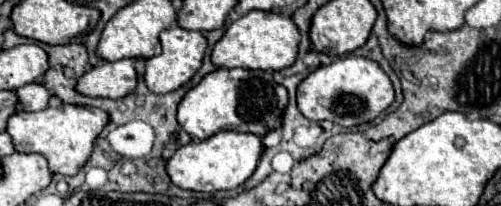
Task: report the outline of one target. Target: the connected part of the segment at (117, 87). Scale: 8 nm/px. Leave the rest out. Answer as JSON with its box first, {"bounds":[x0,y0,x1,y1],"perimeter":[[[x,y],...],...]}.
{"bounds":[76,60,138,98],"perimeter":[[[116,60],[104,62],[102,66],[90,68],[80,80],[76,90],[86,96],[102,96],[102,98],[122,98],[134,92],[138,84],[136,60]]]}

